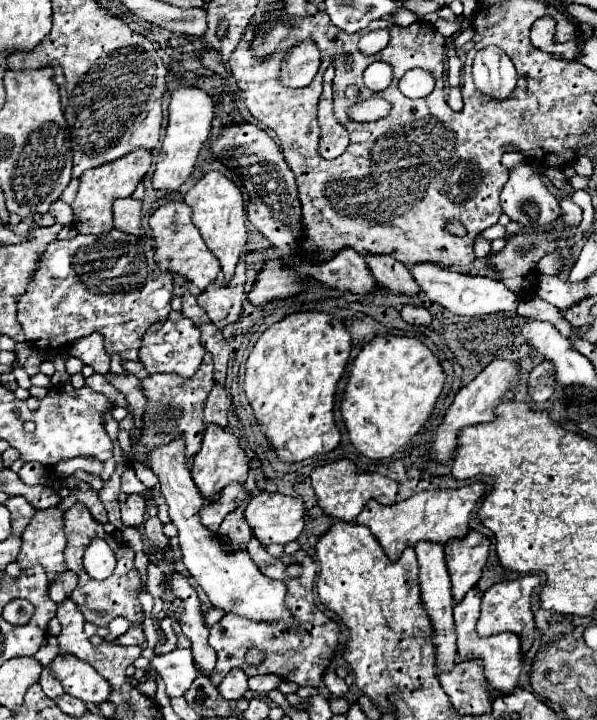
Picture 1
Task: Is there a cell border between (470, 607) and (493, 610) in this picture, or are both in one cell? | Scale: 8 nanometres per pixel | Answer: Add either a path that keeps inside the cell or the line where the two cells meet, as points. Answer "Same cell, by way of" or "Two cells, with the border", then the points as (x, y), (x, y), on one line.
Two cells, with the border (483, 593), (481, 597), (481, 616), (476, 626), (476, 632), (481, 637), (513, 632), (516, 636), (521, 637), (521, 651), (525, 655)

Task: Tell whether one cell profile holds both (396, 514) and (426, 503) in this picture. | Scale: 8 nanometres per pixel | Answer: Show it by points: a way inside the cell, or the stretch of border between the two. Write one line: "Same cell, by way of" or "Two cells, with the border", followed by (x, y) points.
Same cell, by way of (410, 507)

